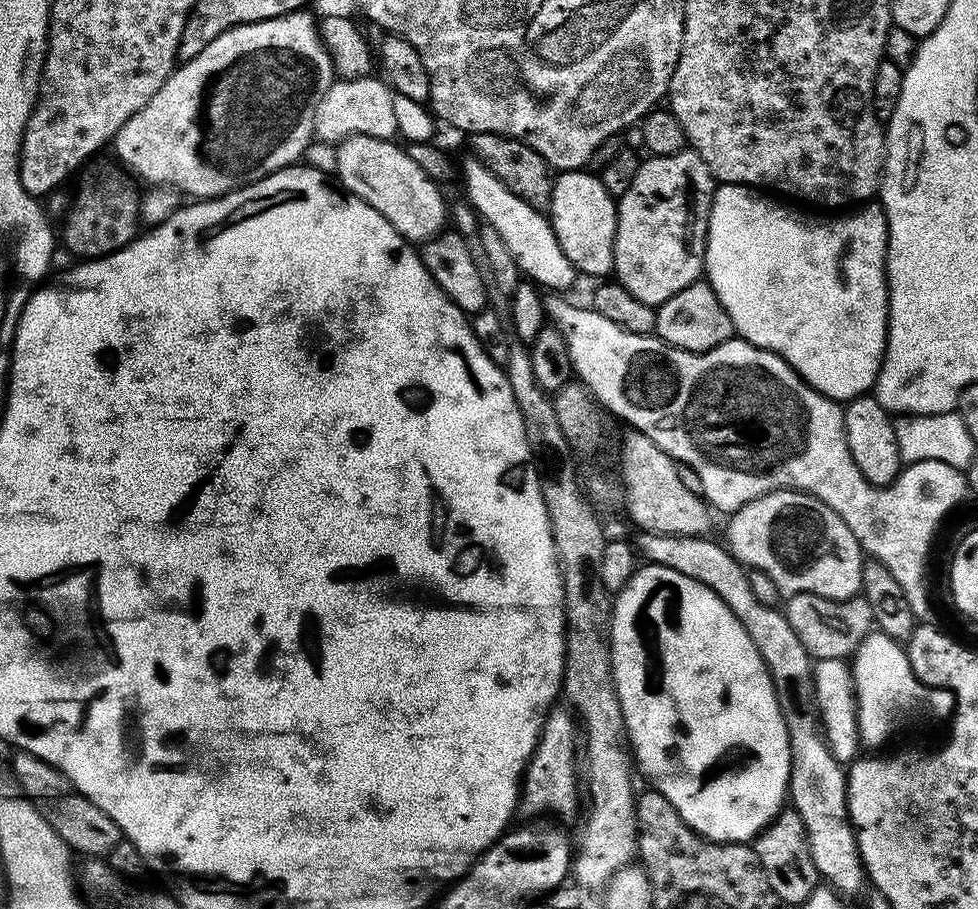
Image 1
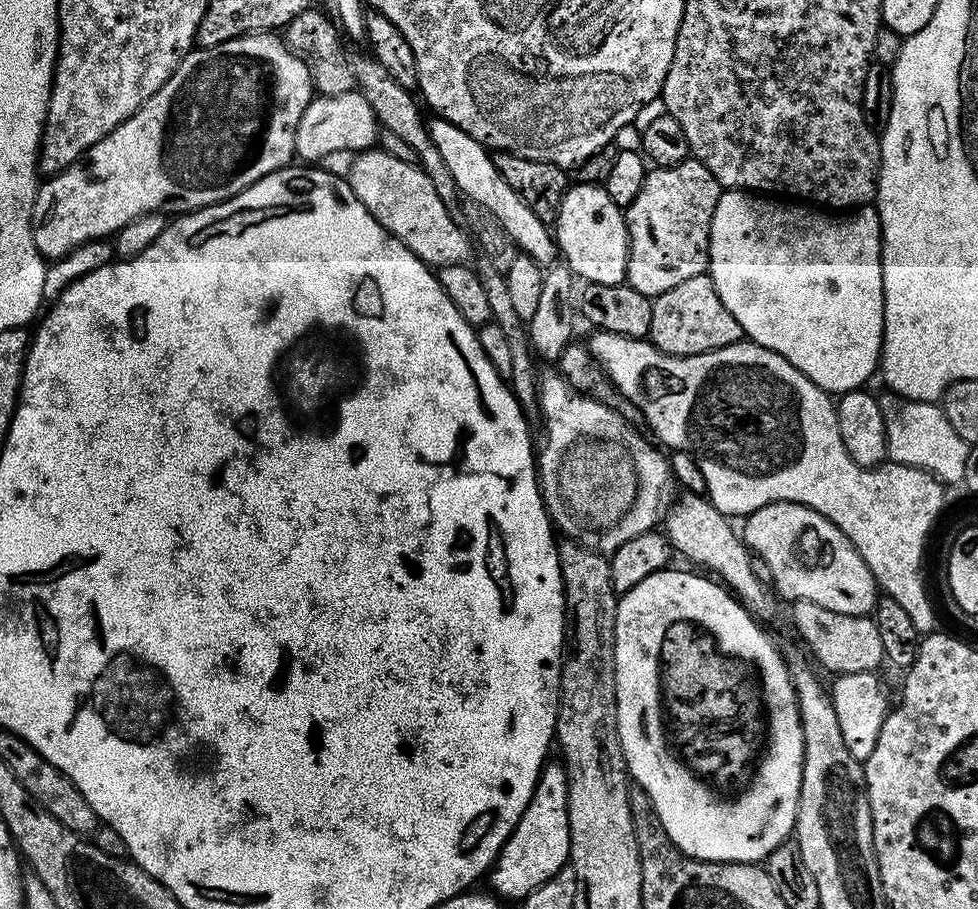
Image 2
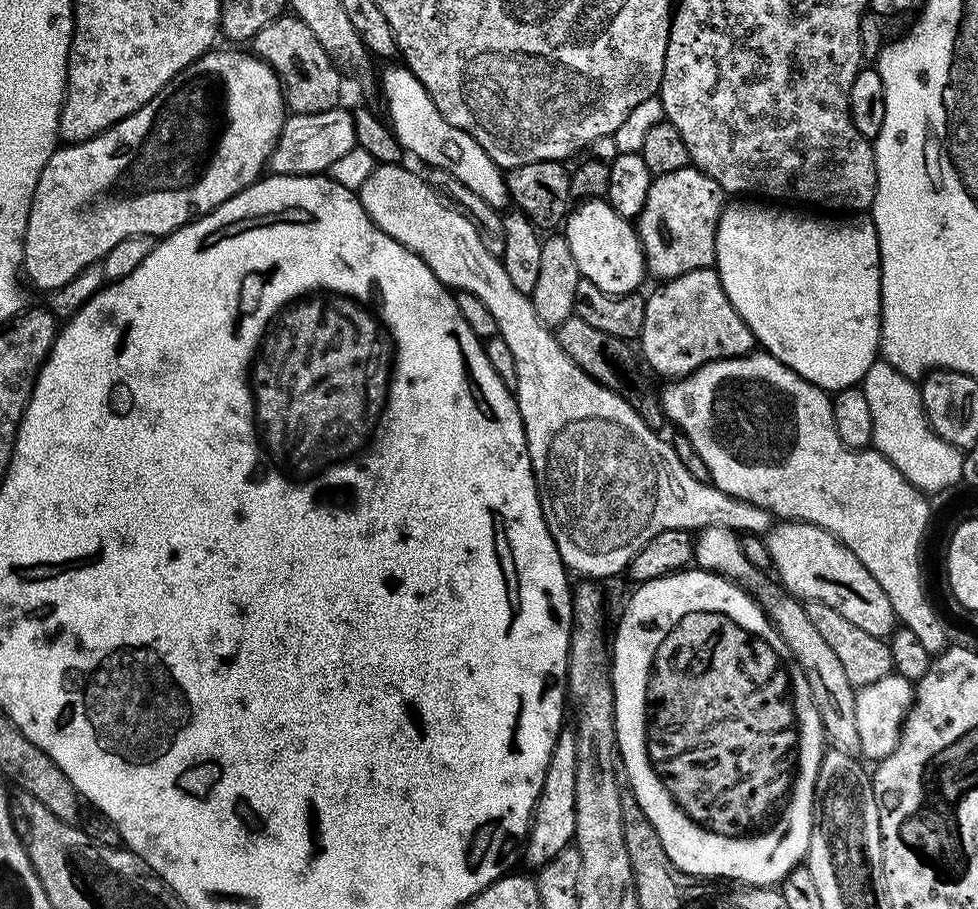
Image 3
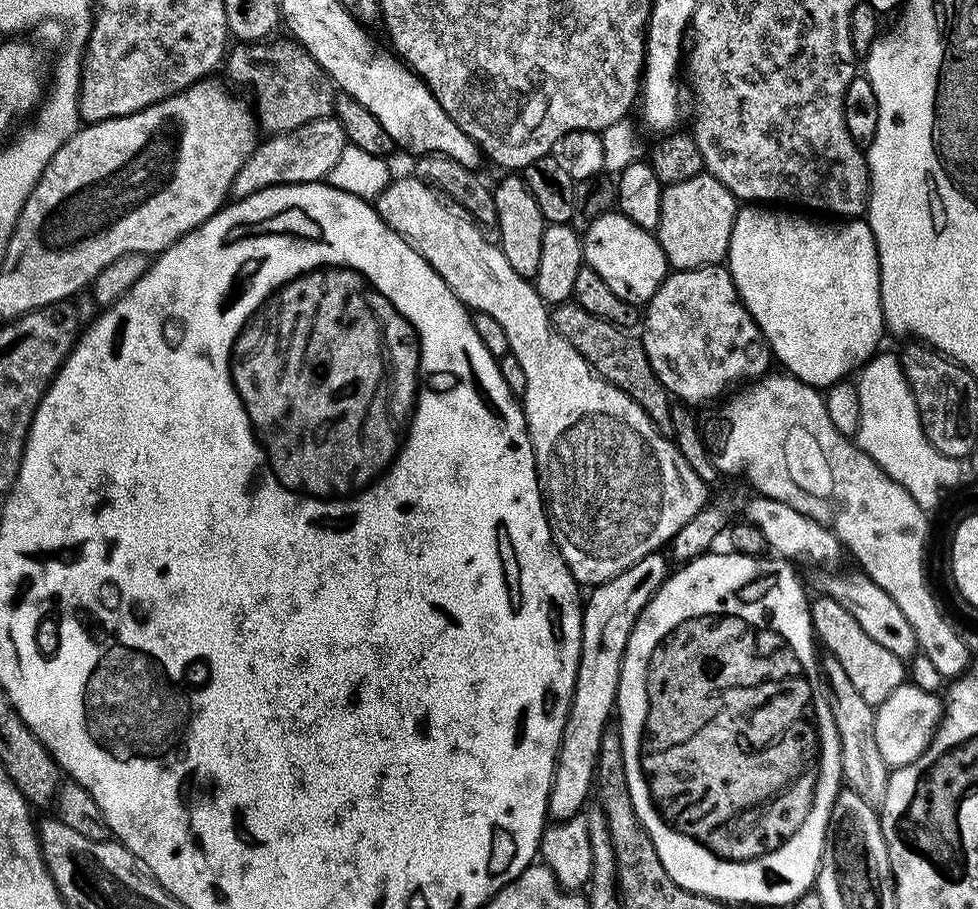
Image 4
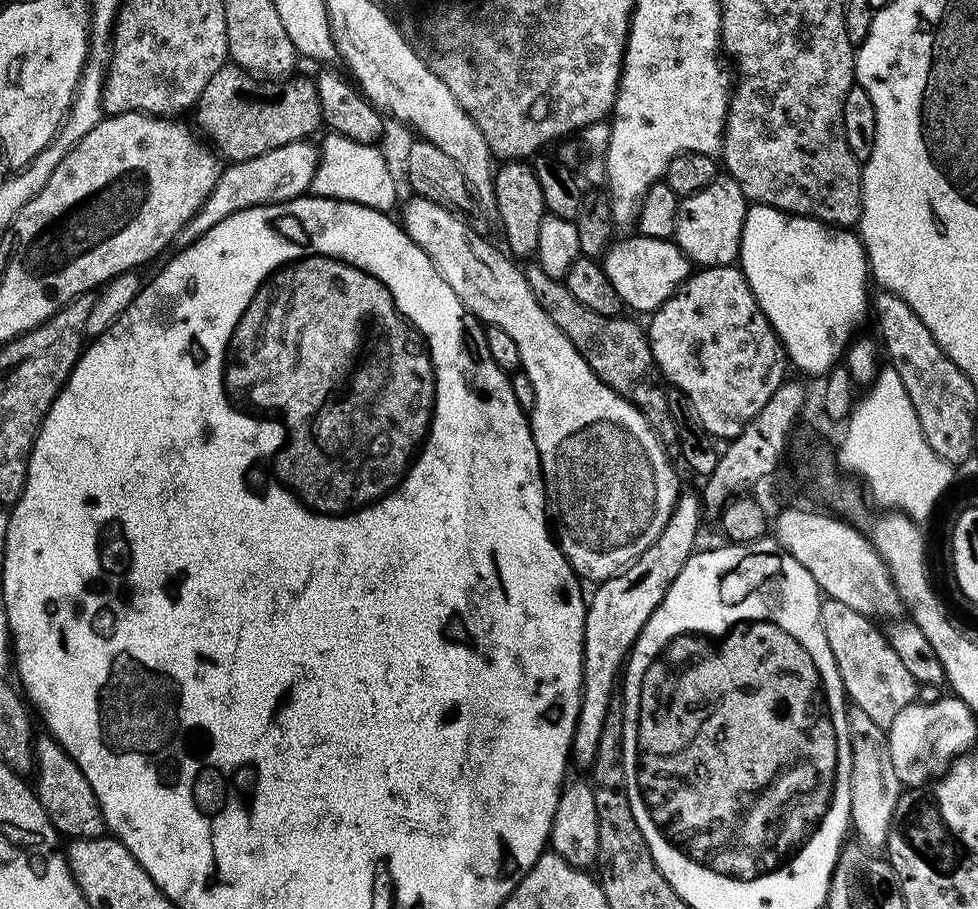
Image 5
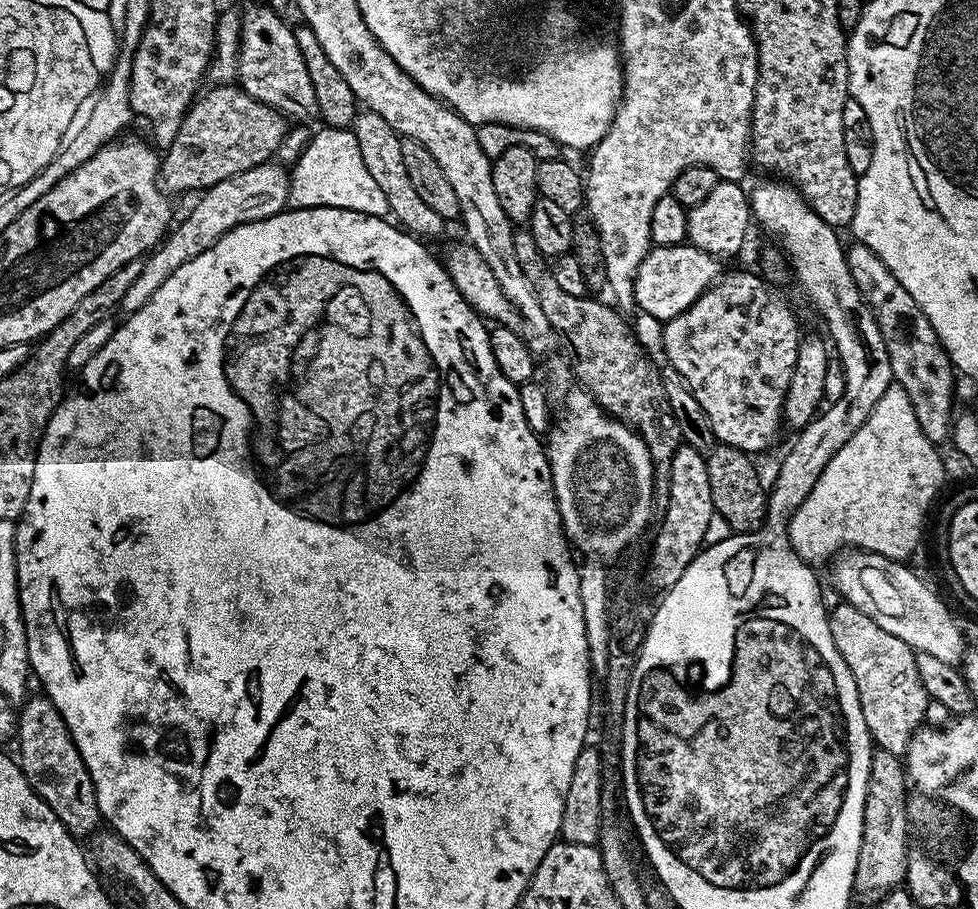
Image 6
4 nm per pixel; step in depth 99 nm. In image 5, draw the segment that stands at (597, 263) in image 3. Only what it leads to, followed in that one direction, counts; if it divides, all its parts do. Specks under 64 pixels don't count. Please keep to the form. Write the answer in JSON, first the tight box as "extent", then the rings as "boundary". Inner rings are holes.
{"extent":[602,234,690,314],"boundary":[[[633,234],[629,240],[617,239],[602,257],[604,273],[610,278],[621,301],[636,312],[651,314],[665,304],[690,275],[690,261],[671,239],[659,240]]]}

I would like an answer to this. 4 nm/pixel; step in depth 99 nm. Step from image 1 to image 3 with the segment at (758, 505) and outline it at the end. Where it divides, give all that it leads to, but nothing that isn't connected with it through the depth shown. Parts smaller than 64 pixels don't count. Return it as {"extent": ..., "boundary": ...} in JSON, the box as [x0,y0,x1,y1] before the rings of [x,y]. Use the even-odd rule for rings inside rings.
{"extent":[766,520,898,638],"boundary":[[[804,520],[773,523],[766,533],[766,539],[772,568],[787,592],[801,601],[822,602],[822,606],[838,610],[842,618],[854,622],[854,626],[866,630],[866,634],[881,638],[892,635],[898,621],[890,606],[890,598],[886,598],[886,590],[874,582],[874,574],[870,574],[870,570],[866,570],[866,566],[854,558],[852,551],[841,540]]]}

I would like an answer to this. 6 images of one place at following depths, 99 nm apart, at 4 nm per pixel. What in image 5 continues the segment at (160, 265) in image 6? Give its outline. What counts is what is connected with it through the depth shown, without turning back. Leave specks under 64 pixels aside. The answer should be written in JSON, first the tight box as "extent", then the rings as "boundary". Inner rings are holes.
{"extent":[175,140,320,246],"boundary":[[[295,140],[286,146],[278,146],[278,150],[266,150],[266,154],[258,154],[258,158],[229,163],[221,171],[218,182],[214,190],[210,190],[206,202],[202,202],[190,223],[176,235],[175,243],[180,246],[193,244],[202,234],[206,234],[206,230],[218,226],[222,218],[238,214],[238,210],[286,202],[295,196],[305,195],[311,189],[316,163],[319,160],[320,154],[315,143]]]}

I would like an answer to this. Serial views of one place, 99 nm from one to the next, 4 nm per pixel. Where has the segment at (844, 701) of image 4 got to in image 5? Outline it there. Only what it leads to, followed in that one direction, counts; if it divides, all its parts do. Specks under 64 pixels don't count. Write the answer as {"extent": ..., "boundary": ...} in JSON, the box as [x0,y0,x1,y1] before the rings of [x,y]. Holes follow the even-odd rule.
{"extent":[848,707,902,854],"boundary":[[[849,707],[848,729],[852,747],[852,777],[850,778],[851,831],[863,848],[876,854],[888,847],[888,835],[894,818],[894,810],[900,801],[902,785],[894,774],[894,762],[890,762],[888,734],[878,722],[873,722],[862,710]]]}

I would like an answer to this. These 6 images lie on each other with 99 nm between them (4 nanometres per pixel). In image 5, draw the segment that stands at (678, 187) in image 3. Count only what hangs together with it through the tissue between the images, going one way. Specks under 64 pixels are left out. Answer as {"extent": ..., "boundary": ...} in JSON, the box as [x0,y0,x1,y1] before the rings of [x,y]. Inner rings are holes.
{"extent":[674,175,749,268],"boundary":[[[721,175],[710,186],[683,197],[678,210],[674,242],[693,265],[700,268],[735,265],[740,255],[742,226],[748,213],[749,201],[745,200],[738,182],[730,175]]]}

